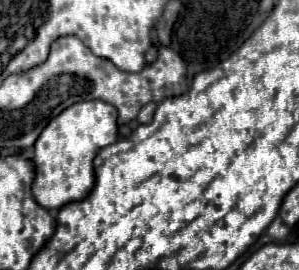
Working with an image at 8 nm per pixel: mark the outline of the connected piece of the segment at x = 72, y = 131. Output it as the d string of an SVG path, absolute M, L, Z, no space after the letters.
M83 100L65 108L55 116L35 142L35 166L37 176L33 182L33 198L43 208L61 208L69 202L81 200L89 194L95 184L93 158L109 144L119 140L117 128L117 108L105 104L103 100Z

